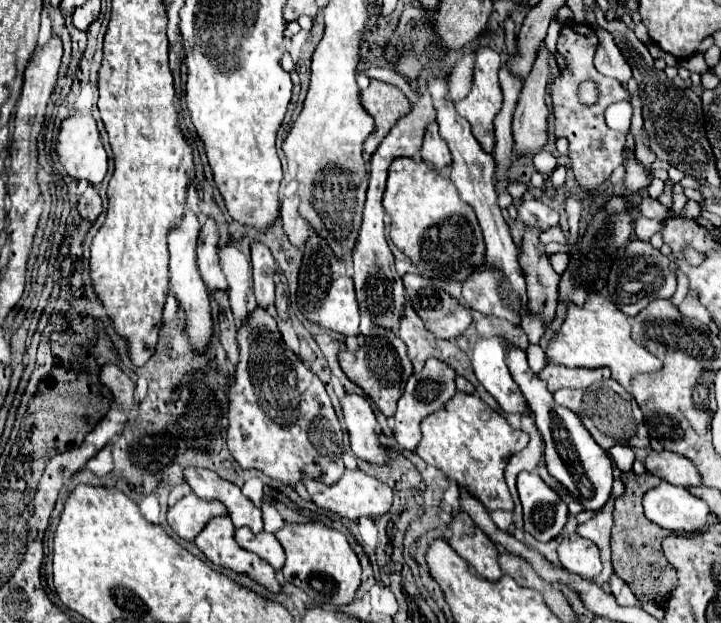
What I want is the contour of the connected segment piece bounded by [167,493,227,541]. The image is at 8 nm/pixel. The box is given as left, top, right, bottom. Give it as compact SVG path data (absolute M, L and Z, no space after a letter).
M195 493L179 499L167 511L167 523L185 541L193 541L203 527L219 515L227 515L227 509L219 501L203 501Z

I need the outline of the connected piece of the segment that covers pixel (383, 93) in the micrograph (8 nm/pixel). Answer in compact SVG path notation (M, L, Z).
M371 79L371 85L361 91L361 101L363 109L375 119L375 131L363 143L363 151L373 153L389 133L391 125L411 111L411 101L401 89L377 79Z

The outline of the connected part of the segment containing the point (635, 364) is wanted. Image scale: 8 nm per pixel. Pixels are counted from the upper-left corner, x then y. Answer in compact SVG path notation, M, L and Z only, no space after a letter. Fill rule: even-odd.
M589 293L585 303L579 307L575 303L567 305L567 315L561 329L553 335L547 347L547 361L561 363L567 367L609 367L613 379L629 389L629 381L635 373L653 373L661 369L661 361L651 355L645 347L631 339L629 319L605 297Z

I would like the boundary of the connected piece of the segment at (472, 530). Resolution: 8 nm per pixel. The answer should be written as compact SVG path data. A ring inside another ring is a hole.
M459 511L449 525L449 545L475 569L475 573L487 581L499 581L503 571L499 567L497 545L469 519L467 513Z

